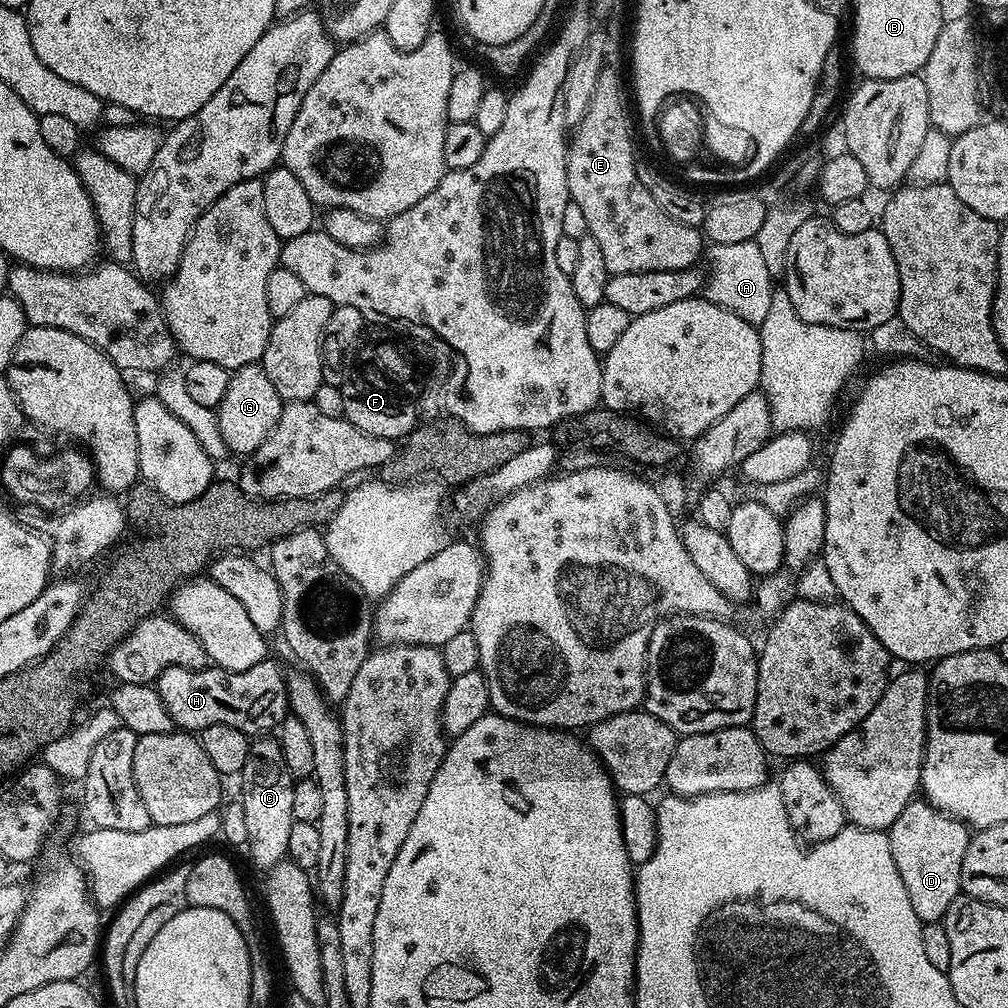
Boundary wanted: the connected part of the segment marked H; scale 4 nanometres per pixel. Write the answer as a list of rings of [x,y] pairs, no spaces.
[[[266,658],[250,670],[228,672],[224,668],[182,668],[174,666],[162,672],[154,681],[156,693],[162,698],[166,710],[170,710],[173,725],[177,729],[193,734],[200,733],[206,726],[221,724],[242,730],[249,738],[268,734],[279,729],[285,716],[289,715],[288,681],[285,669],[280,669]]]

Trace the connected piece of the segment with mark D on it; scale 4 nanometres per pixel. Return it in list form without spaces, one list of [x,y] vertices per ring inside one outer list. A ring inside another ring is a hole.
[[[913,798],[887,829],[892,857],[906,886],[906,894],[910,894],[910,906],[914,906],[914,914],[918,914],[924,924],[943,921],[950,902],[960,892],[960,866],[948,856],[927,856],[920,848],[956,848],[956,852],[962,854],[968,840],[960,837],[959,827],[956,817],[935,808],[927,799]]]

